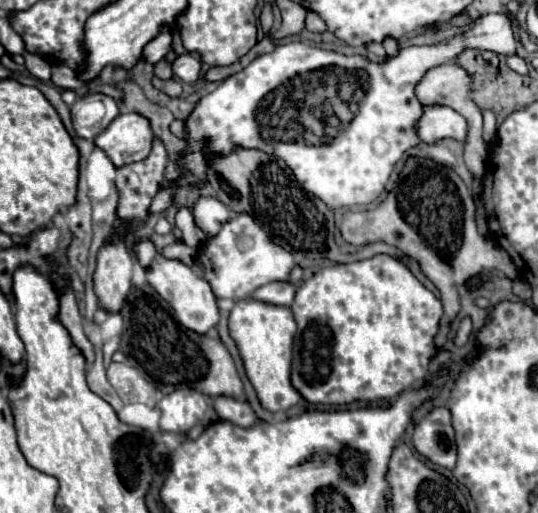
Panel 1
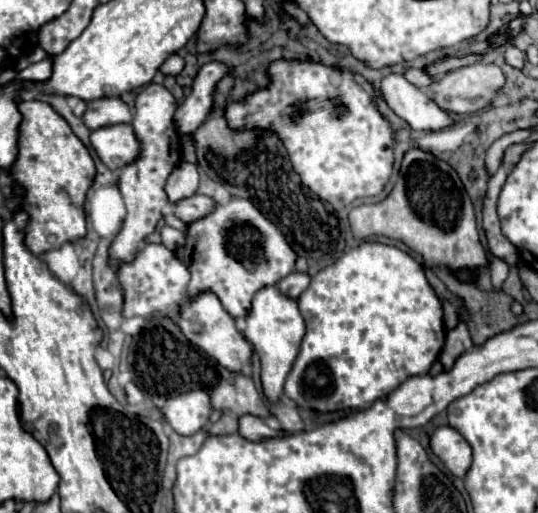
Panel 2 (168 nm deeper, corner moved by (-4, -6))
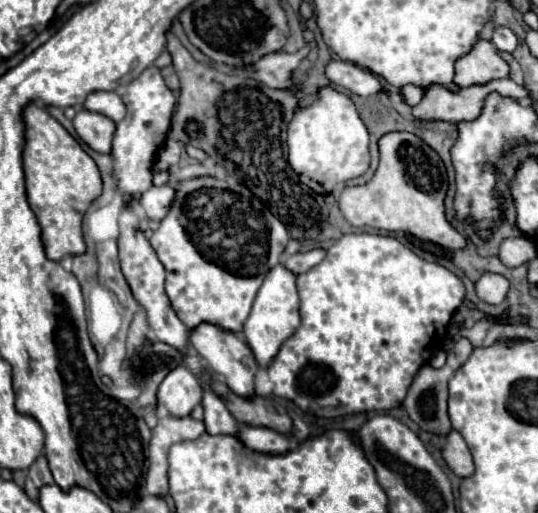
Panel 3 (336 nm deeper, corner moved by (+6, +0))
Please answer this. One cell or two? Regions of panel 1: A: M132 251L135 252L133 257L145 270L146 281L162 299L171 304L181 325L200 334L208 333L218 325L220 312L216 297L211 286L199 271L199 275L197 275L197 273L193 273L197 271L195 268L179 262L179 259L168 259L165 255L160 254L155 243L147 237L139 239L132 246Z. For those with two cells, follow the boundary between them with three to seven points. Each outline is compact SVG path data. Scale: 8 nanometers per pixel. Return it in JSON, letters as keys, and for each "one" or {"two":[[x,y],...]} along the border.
{"A":"one"}

